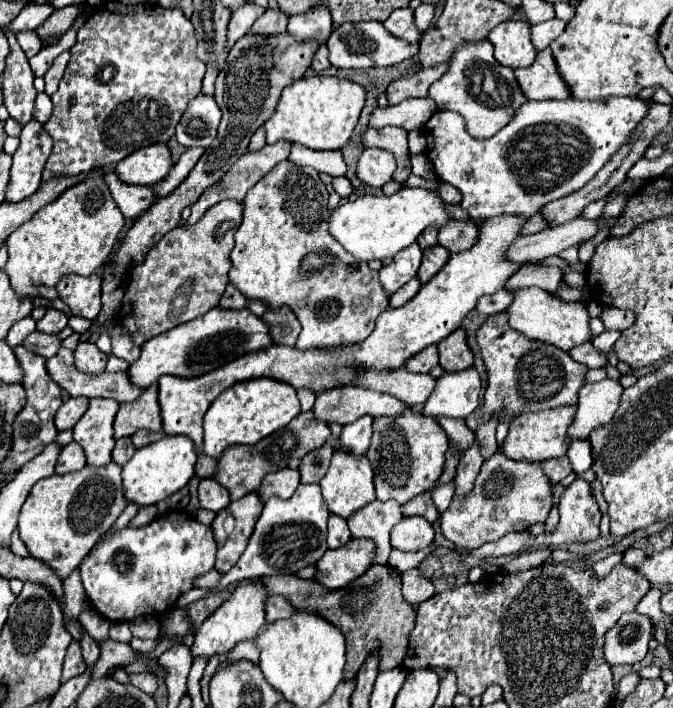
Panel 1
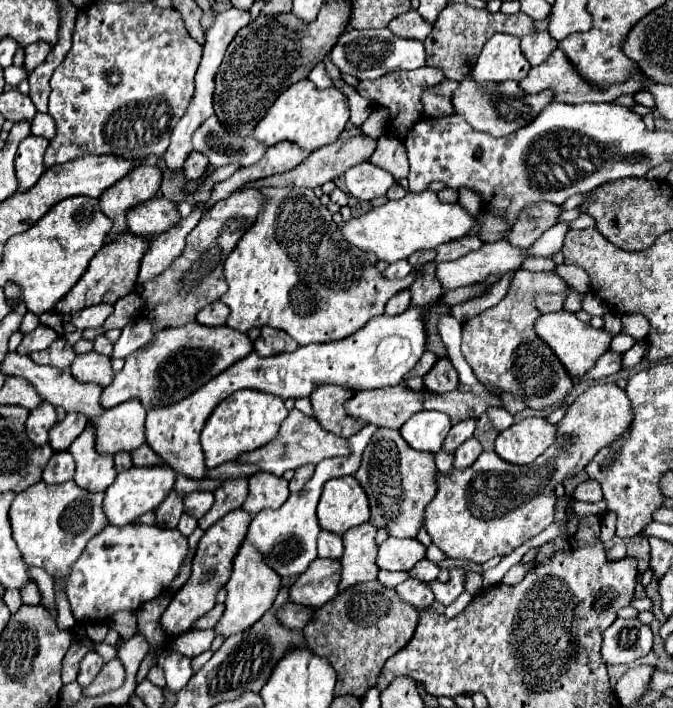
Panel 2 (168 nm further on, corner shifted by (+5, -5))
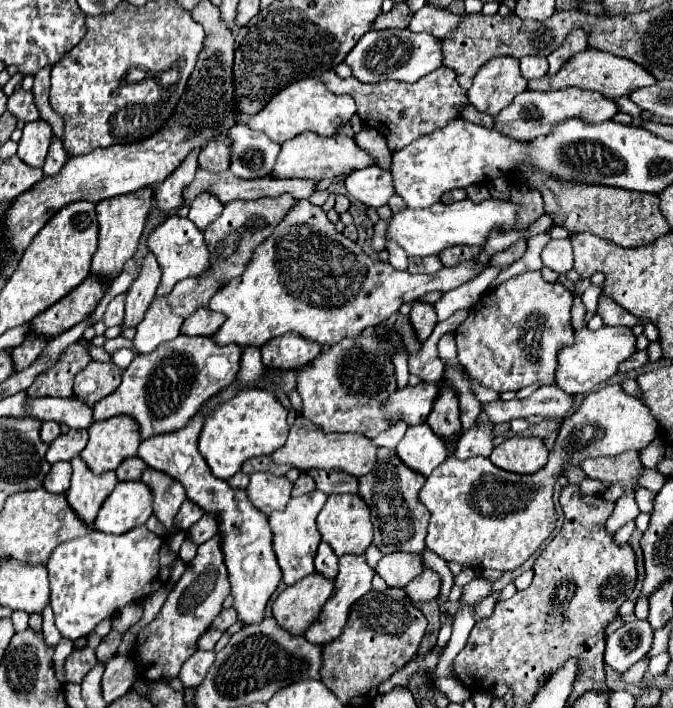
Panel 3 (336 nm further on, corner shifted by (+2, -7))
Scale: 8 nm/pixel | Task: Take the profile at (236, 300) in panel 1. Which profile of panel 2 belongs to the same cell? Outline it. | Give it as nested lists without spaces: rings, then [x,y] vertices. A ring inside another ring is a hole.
[[[212,302],[212,304],[204,306],[204,310],[200,310],[200,314],[196,314],[196,322],[204,324],[204,326],[224,326],[228,314],[230,314],[230,310],[226,304]]]

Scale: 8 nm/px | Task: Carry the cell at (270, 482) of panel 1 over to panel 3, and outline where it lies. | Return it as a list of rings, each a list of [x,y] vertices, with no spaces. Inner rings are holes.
[[[255,472],[247,486],[247,496],[255,508],[265,516],[275,510],[283,510],[291,498],[293,484],[285,476],[273,476],[267,472]]]

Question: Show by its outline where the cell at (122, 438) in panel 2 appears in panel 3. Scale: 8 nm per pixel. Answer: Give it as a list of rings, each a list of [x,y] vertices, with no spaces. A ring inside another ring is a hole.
[[[113,416],[89,426],[89,442],[83,460],[95,472],[115,470],[125,458],[137,456],[141,442],[139,424],[131,416]]]

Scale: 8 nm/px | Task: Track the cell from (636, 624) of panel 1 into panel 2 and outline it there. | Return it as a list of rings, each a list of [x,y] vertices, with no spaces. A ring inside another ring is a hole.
[[[618,618],[606,632],[602,642],[602,658],[606,664],[632,664],[652,650],[652,630],[640,620]]]

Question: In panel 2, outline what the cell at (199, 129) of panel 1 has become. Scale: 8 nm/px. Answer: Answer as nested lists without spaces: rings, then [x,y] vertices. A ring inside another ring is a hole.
[[[216,116],[208,118],[196,130],[192,142],[194,150],[208,156],[214,168],[228,164],[238,164],[240,168],[246,168],[256,164],[266,152],[266,146],[262,142],[256,142],[254,136],[230,136]]]

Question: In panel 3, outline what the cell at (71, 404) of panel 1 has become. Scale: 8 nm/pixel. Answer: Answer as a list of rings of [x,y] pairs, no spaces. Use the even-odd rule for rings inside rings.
[[[69,430],[67,434],[61,434],[55,442],[51,442],[47,450],[47,462],[55,464],[59,460],[71,460],[77,456],[87,444],[87,430]]]

